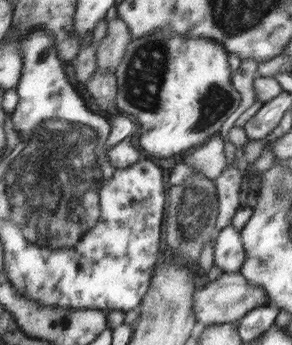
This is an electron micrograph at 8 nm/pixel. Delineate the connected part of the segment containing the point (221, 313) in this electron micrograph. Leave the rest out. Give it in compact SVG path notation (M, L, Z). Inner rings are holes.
M224 272L214 282L208 283L201 290L195 290L195 315L197 321L204 326L236 323L242 320L247 313L259 306L270 305L271 297L259 285L251 285L242 272Z

